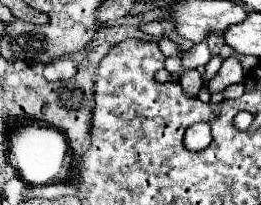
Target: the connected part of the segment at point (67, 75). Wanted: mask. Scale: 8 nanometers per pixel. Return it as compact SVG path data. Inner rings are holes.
M67 57L45 65L45 79L47 81L65 81L65 79L71 79L75 73L77 73L77 69Z

